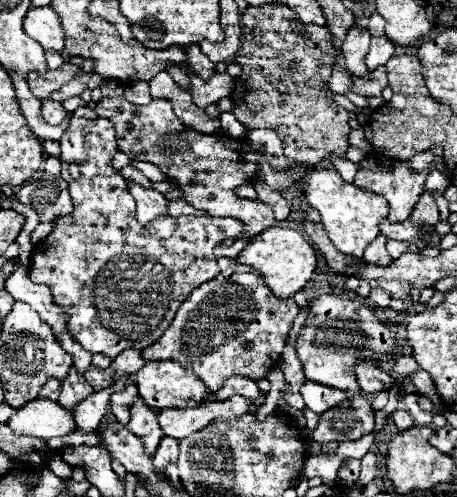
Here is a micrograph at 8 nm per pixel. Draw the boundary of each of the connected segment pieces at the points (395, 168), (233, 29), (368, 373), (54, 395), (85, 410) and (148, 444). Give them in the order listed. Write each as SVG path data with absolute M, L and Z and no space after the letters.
M372 150L360 164L358 164L358 174L354 180L354 186L366 192L376 192L380 196L384 196L388 200L390 206L390 214L388 220L390 222L402 222L410 216L412 208L416 206L416 202L420 200L420 196L424 194L424 182L426 182L428 172L414 172L410 168L408 162L402 160L391 160L391 158Z
M238 22L224 24L224 42L212 44L212 42L200 42L200 50L210 58L210 62L228 62L234 58L240 46L240 26Z
M358 362L354 370L356 370L358 384L366 394L376 394L382 390L390 390L394 386L394 380L370 362Z
M50 378L50 380L48 380L48 382L42 387L41 391L39 392L39 397L57 401L60 394L60 387L60 381L54 378Z
M122 376L116 384L112 384L110 388L106 388L106 390L100 390L100 392L94 392L94 396L88 396L88 398L84 398L82 402L78 402L76 406L74 406L74 418L76 418L76 424L78 424L78 430L82 432L82 434L86 434L86 432L96 432L96 428L100 426L100 422L102 422L102 418L106 416L106 412L108 412L108 408L110 408L110 396L116 392L116 390L120 390L120 388L124 388L124 384L126 384L126 376Z
M140 396L136 398L136 404L132 406L132 418L128 422L128 428L142 440L144 450L148 454L154 454L164 432L156 420L156 414L144 404L144 400L140 400Z

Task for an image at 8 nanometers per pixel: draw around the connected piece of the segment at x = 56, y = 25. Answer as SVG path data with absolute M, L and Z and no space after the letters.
M32 6L24 16L24 32L32 36L44 50L60 52L64 48L64 30L58 14L50 6Z

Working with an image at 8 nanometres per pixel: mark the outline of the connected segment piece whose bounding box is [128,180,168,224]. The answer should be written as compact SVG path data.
M128 180L128 190L136 200L136 218L140 224L148 224L156 216L166 214L168 200L160 192L156 192L154 188L144 188L144 186Z

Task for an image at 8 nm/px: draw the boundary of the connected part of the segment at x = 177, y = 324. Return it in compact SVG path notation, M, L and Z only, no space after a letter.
M218 258L218 266L220 266L220 274L208 284L198 286L188 296L188 300L184 300L184 304L176 312L170 328L162 334L162 338L142 350L142 358L146 362L176 360L180 366L192 368L206 384L206 388L212 392L218 390L228 376L244 376L250 380L264 378L268 370L276 366L288 330L292 328L292 320L298 314L298 306L292 298L276 300L274 296L268 296L268 288L264 288L264 280L260 280L260 276L252 272L252 268L244 264L236 264L234 258Z

